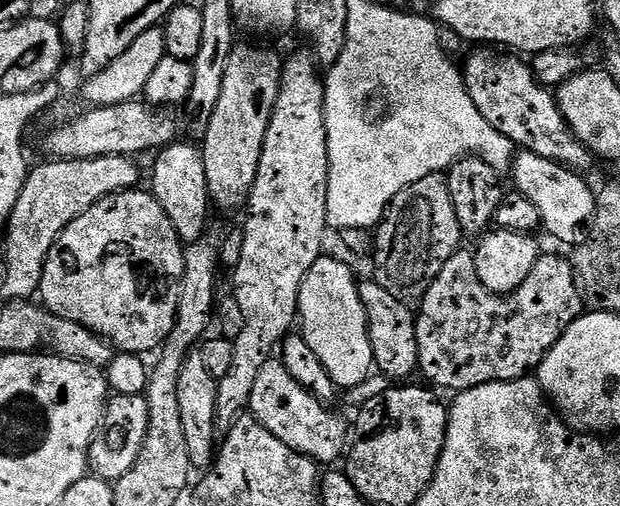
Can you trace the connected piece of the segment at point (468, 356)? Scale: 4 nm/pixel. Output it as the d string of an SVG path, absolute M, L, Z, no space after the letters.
M459 248L440 267L440 275L432 279L432 287L422 296L414 318L418 369L435 390L451 389L451 394L457 395L484 383L527 376L537 370L560 335L584 312L573 264L554 253L539 256L532 275L518 289L518 305L514 300L513 296L488 291L480 283L469 248Z

